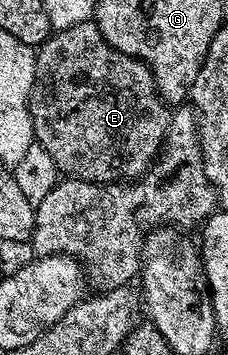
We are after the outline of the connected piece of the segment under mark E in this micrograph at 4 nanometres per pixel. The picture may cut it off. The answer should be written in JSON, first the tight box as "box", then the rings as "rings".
{"box":[28,22,170,184],"rings":[[[89,22],[53,31],[47,42],[39,45],[36,52],[36,81],[32,87],[32,97],[28,100],[28,113],[32,116],[32,135],[35,143],[42,145],[46,154],[50,154],[50,158],[54,158],[57,169],[65,177],[89,180],[96,184],[114,184],[117,182],[135,182],[151,169],[153,161],[160,156],[165,145],[170,108],[160,96],[155,79],[147,65],[141,60],[127,56],[126,53],[119,52],[103,37],[99,26],[94,22]]]}

